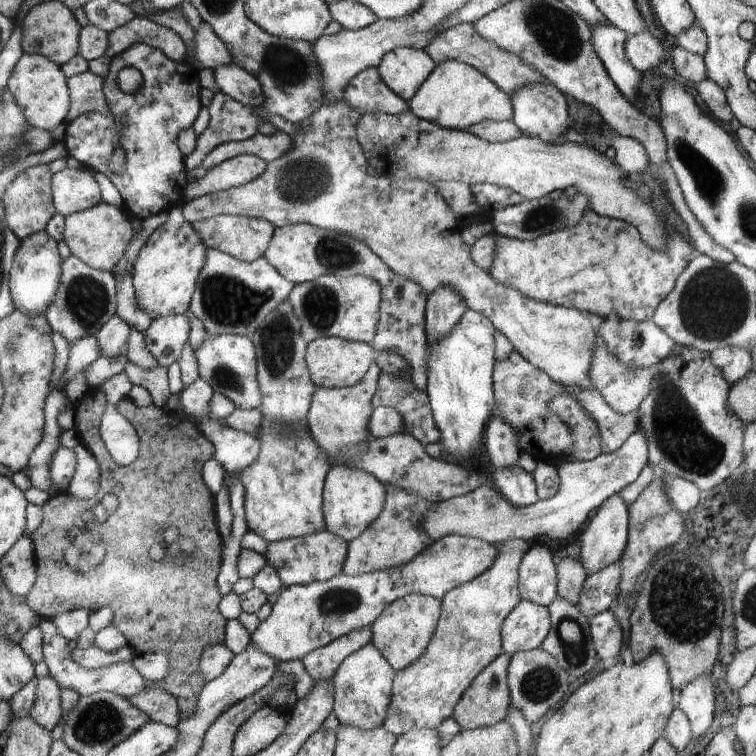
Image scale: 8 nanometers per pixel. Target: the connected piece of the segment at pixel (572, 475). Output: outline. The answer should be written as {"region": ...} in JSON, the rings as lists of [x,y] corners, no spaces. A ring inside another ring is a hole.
{"region":[[[637,429],[612,453],[599,454],[590,461],[575,461],[574,463],[561,461],[557,464],[556,471],[559,477],[559,484],[557,492],[551,498],[542,501],[538,500],[536,503],[526,507],[516,507],[507,502],[495,488],[482,486],[472,490],[465,496],[437,503],[434,509],[426,513],[424,529],[434,541],[444,536],[461,535],[482,539],[483,542],[491,543],[492,545],[509,539],[523,539],[526,542],[530,542],[533,536],[566,542],[568,538],[574,539],[574,536],[582,530],[583,524],[592,510],[596,510],[606,498],[611,495],[617,495],[621,488],[633,482],[643,466],[651,466],[647,460],[647,453],[648,446],[644,434],[640,432],[640,429]]]}

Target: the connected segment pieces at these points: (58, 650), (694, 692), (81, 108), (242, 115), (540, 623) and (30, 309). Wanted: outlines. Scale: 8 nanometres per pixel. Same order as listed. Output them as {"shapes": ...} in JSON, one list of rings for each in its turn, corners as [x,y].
{"shapes":[[[[41,619],[40,627],[44,634],[43,652],[47,666],[50,668],[50,675],[59,683],[63,689],[73,689],[82,697],[109,691],[117,693],[122,697],[131,699],[147,687],[147,680],[135,668],[135,665],[128,662],[115,663],[104,668],[89,670],[75,662],[72,653],[67,648],[68,638],[62,635],[59,624],[55,624],[51,619]]],[[[709,672],[694,678],[679,691],[677,708],[687,717],[692,738],[709,728],[715,708],[713,685]]],[[[88,70],[85,74],[68,77],[71,108],[66,120],[69,124],[91,111],[110,115],[110,108],[103,92],[103,82],[104,78],[99,78]]],[[[215,92],[208,108],[210,114],[209,124],[206,129],[197,136],[195,152],[189,154],[189,156],[184,156],[185,168],[187,168],[187,170],[192,170],[202,164],[205,157],[222,144],[233,141],[246,141],[253,138],[257,133],[259,133],[259,123],[263,122],[258,114],[256,115],[250,109],[251,106],[245,106],[242,102],[231,98],[228,94],[223,92]]],[[[520,600],[501,626],[503,652],[511,655],[539,647],[549,627],[550,618],[544,606]]],[[[45,230],[22,240],[10,272],[10,289],[16,308],[26,315],[45,315],[61,286],[63,259],[57,241]]]]}

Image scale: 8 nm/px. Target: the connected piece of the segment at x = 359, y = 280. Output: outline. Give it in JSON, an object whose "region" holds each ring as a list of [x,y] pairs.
{"region":[[[325,275],[296,287],[289,301],[302,322],[302,333],[308,344],[319,337],[341,337],[372,344],[378,333],[383,287],[365,275],[340,277]]]}

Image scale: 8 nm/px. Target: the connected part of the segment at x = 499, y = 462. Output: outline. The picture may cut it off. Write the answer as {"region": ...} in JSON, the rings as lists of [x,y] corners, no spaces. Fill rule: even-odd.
{"region":[[[491,417],[485,426],[483,442],[490,468],[501,470],[517,465],[521,450],[517,445],[519,445],[519,436],[514,430],[499,417]]]}

